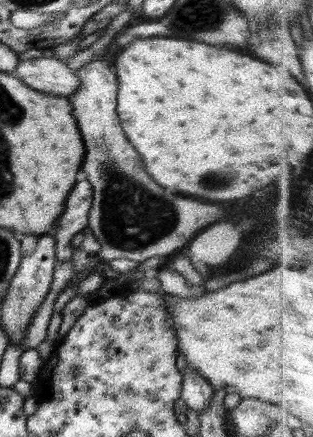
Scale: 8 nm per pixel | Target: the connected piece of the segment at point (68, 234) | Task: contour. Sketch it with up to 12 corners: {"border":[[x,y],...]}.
{"border":[[76,182],[66,208],[48,231],[56,261],[71,261],[71,241],[87,227],[93,189]]}

